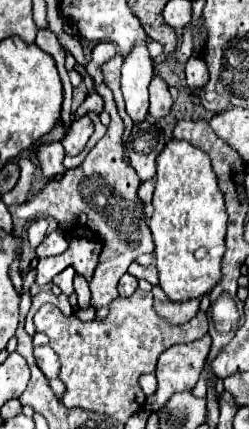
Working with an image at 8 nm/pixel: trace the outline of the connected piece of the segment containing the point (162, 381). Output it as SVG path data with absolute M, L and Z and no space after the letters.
M206 334L204 338L194 340L190 344L180 344L180 346L168 348L168 352L164 352L158 358L158 366L156 366L158 390L156 390L156 394L146 398L146 406L150 410L158 410L164 406L164 402L174 392L192 390L206 364L210 346L212 346L212 340Z

